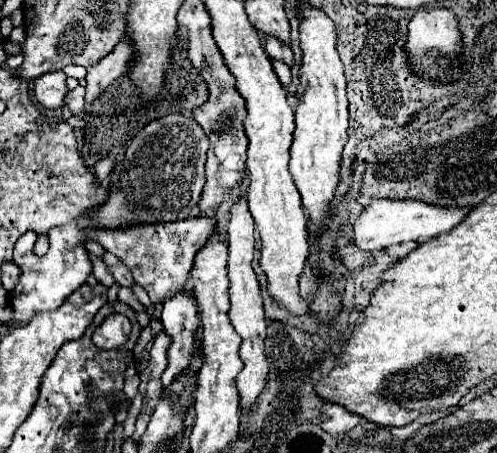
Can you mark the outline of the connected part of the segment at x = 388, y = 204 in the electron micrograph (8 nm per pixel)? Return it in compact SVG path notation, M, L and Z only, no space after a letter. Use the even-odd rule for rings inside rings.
M376 199L354 221L354 241L364 251L384 249L404 241L428 241L440 233L452 231L460 221L464 221L470 209L472 207L438 207L420 199Z

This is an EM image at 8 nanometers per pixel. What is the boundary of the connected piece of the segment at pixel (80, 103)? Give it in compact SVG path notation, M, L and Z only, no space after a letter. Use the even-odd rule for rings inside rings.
M76 87L74 91L70 91L66 95L66 103L68 103L72 115L76 115L76 113L80 113L84 109L84 103L86 103L84 97L86 97L86 89L84 87Z

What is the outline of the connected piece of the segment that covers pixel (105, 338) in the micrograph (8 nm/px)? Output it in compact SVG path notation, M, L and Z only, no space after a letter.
M110 313L94 331L94 345L100 349L116 349L126 343L130 335L130 321L122 313Z

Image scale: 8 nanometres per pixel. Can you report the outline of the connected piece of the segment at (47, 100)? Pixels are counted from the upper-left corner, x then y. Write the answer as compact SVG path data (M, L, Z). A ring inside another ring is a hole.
M52 71L52 73L40 75L34 81L34 95L44 107L58 109L66 95L66 75L62 71L58 71L58 73Z

